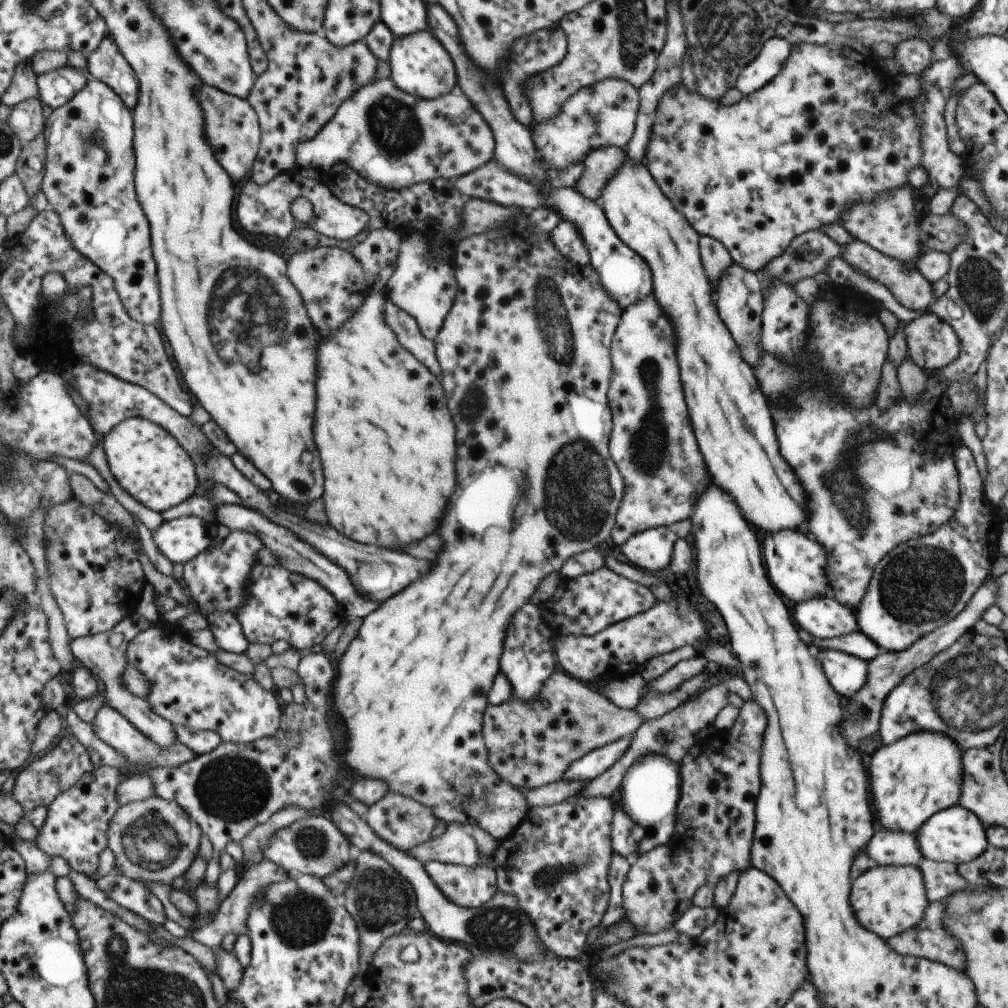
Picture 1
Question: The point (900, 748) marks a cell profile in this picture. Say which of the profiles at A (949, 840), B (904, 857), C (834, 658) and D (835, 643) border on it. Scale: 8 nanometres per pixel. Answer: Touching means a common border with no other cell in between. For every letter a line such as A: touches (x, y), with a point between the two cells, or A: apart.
A: touches (933, 814)
B: touches (896, 830)
C: apart
D: apart

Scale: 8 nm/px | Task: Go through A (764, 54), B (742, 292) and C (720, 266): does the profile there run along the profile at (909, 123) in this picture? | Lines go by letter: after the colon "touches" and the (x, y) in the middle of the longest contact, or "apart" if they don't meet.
A: touches (760, 88)
B: touches (744, 268)
C: touches (721, 244)

